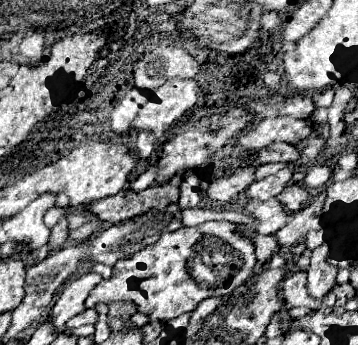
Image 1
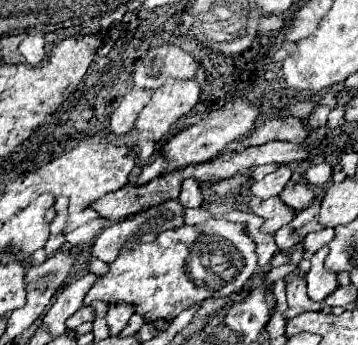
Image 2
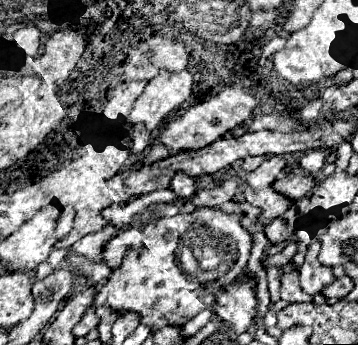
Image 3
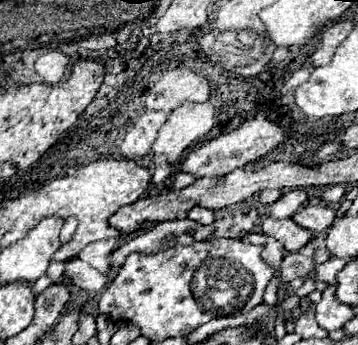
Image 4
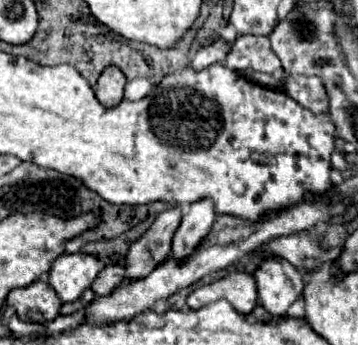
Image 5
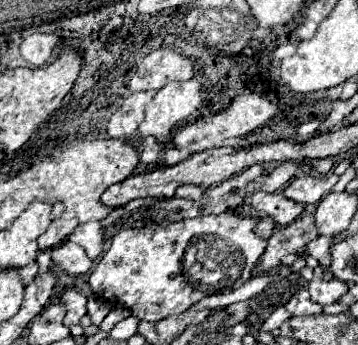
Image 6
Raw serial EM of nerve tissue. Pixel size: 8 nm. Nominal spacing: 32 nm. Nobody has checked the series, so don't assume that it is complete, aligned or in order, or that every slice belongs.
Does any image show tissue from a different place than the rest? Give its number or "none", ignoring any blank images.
5

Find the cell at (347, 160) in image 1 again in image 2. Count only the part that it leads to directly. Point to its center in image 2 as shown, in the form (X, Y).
(349, 160)

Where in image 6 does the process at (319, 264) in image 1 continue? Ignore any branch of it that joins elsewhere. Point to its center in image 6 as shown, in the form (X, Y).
(325, 293)

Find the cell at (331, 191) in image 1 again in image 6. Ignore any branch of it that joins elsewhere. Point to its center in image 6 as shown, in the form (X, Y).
(335, 212)

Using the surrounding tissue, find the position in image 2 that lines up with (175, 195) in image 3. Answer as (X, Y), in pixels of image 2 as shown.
(182, 204)

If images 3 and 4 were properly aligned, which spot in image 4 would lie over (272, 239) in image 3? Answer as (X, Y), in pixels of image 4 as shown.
(289, 273)

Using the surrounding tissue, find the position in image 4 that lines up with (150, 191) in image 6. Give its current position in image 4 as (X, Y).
(162, 212)

